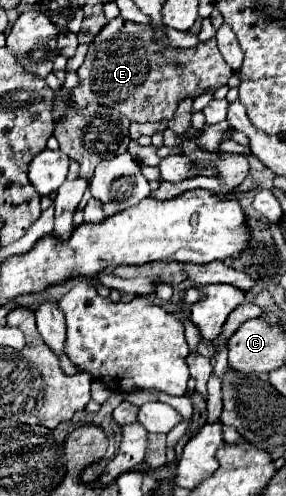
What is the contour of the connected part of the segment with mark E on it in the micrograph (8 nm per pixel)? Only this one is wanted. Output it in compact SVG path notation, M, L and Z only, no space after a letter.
M121 16L113 18L91 42L89 52L85 56L83 66L77 70L79 84L71 90L71 102L79 108L85 108L89 104L101 104L117 108L127 120L131 122L159 122L159 120L171 120L175 114L177 104L183 98L197 98L205 90L217 90L219 86L227 84L233 70L225 64L215 38L207 42L199 42L199 46L189 50L161 50L161 46L153 40L149 24L135 24L127 22Z

